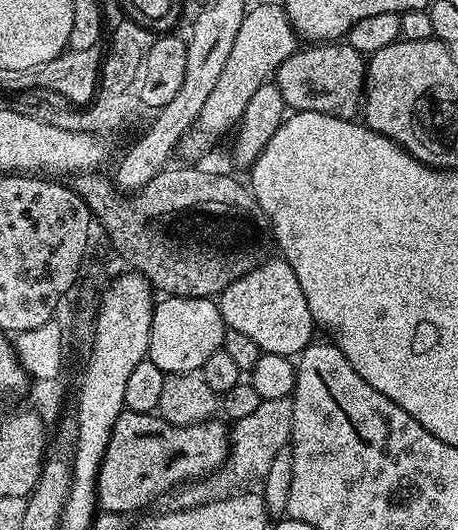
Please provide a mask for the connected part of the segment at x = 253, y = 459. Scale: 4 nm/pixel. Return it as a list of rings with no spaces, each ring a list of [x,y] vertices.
[[[292,399],[262,400],[259,410],[255,410],[247,418],[239,418],[232,425],[229,433],[229,456],[224,464],[211,476],[180,485],[172,493],[172,507],[194,508],[195,506],[203,506],[209,502],[222,500],[240,493],[242,490],[264,481],[267,470],[271,470],[271,462],[275,459],[275,453],[283,445],[290,443],[292,435]]]

